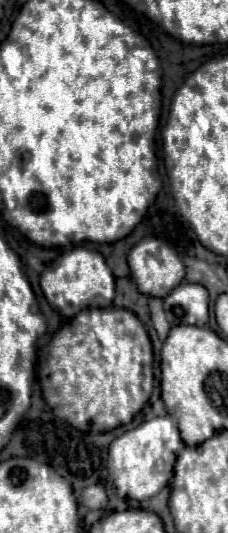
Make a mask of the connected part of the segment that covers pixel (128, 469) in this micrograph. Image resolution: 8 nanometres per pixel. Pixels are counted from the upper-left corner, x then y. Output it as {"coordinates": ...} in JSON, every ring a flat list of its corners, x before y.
{"coordinates":[[170,415,144,421,136,429,130,429,122,437,114,439,108,449,108,459,110,459,110,469,112,469,112,477,114,477,118,495,130,497,136,501,154,497,162,487,170,485,174,459,176,459,176,453,182,451,182,447,186,447,186,445,180,439,178,423]]}

